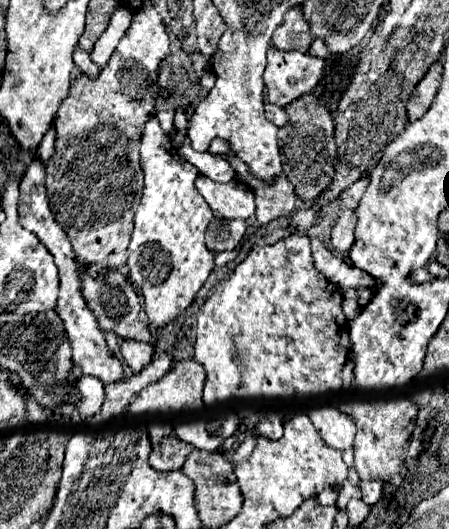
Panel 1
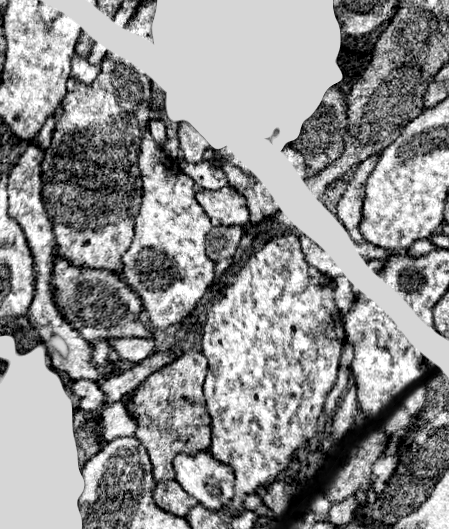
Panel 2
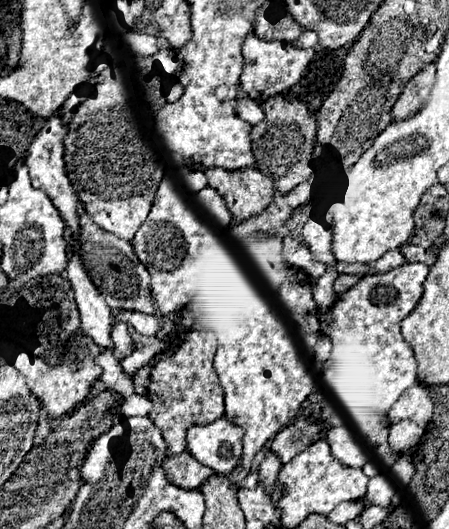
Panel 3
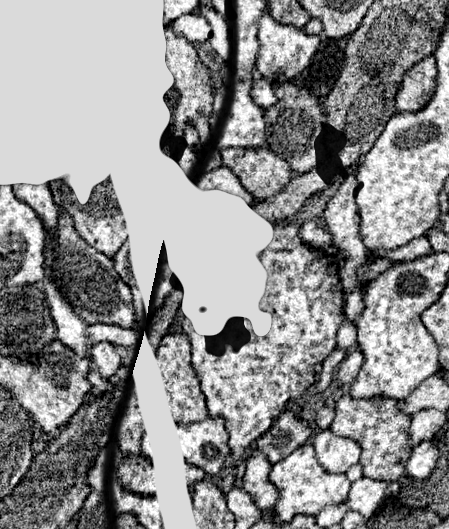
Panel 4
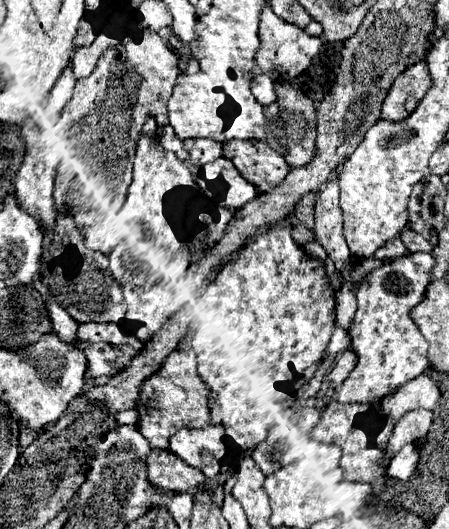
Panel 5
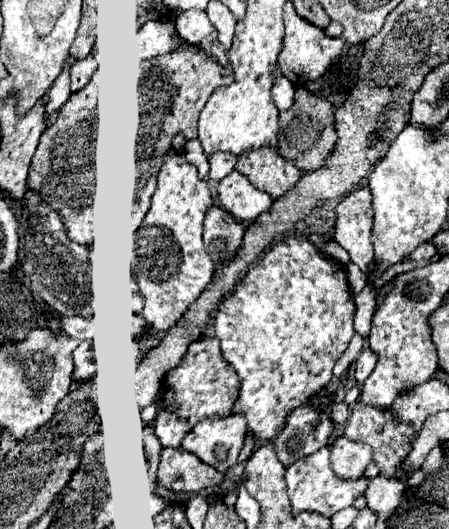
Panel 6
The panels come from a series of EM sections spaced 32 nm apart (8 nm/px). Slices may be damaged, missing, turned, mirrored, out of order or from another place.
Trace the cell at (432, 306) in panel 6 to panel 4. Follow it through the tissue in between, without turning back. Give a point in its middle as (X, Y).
(400, 355)

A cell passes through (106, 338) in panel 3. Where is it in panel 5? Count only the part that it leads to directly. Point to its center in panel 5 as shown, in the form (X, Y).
(65, 326)

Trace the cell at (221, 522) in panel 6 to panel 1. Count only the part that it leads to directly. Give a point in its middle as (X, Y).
(219, 498)

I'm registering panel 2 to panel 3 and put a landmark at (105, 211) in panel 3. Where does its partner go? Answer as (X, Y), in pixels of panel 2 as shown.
(81, 241)

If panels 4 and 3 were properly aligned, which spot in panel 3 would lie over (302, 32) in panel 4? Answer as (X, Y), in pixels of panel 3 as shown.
(292, 45)

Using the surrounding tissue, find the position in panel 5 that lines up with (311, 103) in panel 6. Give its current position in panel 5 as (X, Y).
(292, 99)

